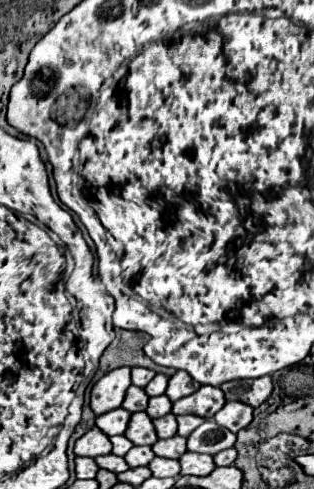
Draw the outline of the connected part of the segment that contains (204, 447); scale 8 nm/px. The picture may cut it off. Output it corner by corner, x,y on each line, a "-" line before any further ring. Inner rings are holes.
209,419
187,437
187,449
195,451
195,453
215,455
223,449
233,447
235,441
237,441
235,433
231,433
229,429
217,425
213,419

